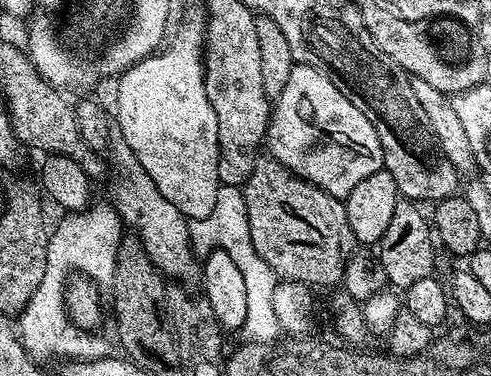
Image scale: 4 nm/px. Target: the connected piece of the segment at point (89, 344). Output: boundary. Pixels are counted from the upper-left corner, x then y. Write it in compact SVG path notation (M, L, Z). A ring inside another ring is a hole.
M91 203L81 212L63 215L58 225L53 225L48 242L48 262L44 270L44 282L30 296L26 309L17 317L16 328L27 352L35 358L41 356L66 356L70 360L101 360L107 355L106 344L93 331L77 328L66 315L64 285L69 268L79 268L83 277L95 282L113 281L118 257L120 237L124 225L109 203Z

